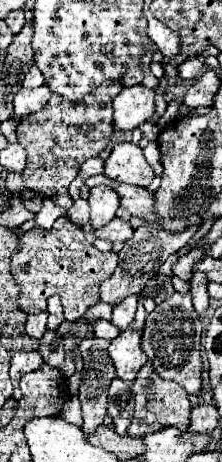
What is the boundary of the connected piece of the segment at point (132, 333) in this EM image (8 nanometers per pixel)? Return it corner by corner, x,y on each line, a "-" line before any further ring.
139,298
135,320
129,324
127,330
123,330
109,344
109,356
111,356
111,360
115,364
117,378
121,378
125,382
133,382
137,372
147,362
147,356
141,350
141,334
143,334
143,324
145,324
145,316
147,316
141,300
143,298

